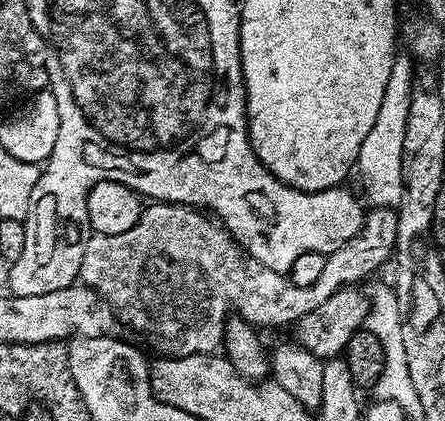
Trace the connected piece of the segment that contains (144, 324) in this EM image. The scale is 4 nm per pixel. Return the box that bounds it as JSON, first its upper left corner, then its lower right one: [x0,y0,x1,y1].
[78,203,397,357]

